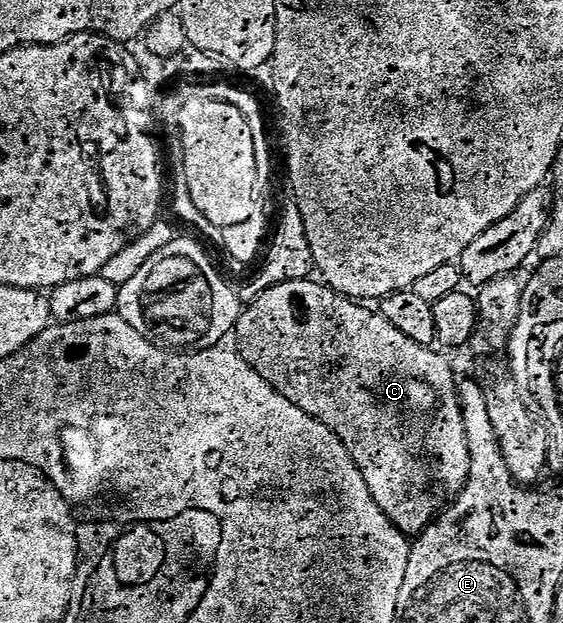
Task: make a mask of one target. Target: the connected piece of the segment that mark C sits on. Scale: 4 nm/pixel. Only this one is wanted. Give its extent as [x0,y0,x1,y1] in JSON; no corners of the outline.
[233,278,471,537]

